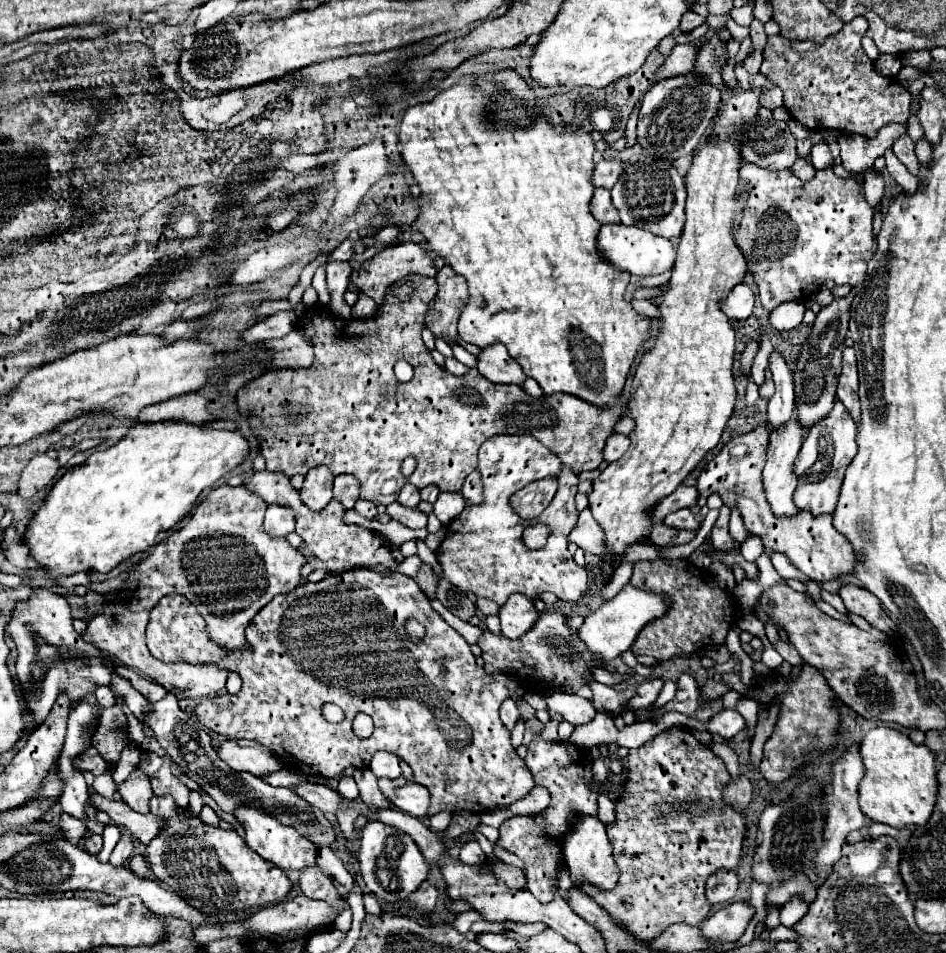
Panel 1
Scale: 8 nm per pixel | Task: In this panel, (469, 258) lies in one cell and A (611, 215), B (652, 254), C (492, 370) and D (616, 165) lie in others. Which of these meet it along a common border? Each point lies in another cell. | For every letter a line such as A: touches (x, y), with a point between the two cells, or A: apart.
A: touches (589, 208)
B: touches (606, 258)
C: touches (509, 354)
D: touches (593, 173)

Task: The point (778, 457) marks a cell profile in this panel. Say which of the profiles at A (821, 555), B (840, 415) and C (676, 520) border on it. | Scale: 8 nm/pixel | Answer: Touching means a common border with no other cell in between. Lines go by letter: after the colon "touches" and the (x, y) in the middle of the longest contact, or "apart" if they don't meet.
A: touches (763, 488)
B: touches (796, 477)
C: apart

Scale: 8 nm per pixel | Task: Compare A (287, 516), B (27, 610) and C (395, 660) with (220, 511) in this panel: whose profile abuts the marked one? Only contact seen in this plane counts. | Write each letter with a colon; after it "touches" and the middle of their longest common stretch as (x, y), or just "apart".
A: touches (265, 531)
B: touches (99, 648)
C: touches (205, 628)

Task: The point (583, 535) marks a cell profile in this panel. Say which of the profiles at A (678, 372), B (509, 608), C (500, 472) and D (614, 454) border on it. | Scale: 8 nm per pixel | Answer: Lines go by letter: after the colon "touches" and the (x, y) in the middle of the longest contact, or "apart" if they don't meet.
A: touches (601, 528)
B: apart
C: touches (573, 527)
D: apart

